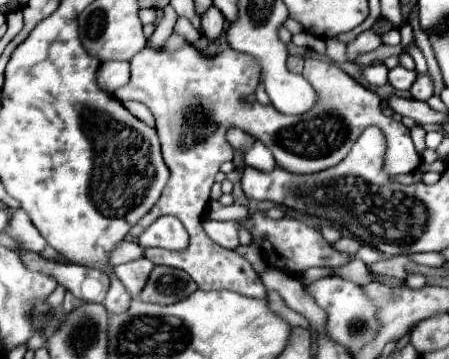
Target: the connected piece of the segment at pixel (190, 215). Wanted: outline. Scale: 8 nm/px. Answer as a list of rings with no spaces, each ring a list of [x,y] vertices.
[[[172,34],[168,38],[168,42],[160,50],[154,50],[154,48],[146,46],[142,52],[138,52],[130,60],[130,66],[132,66],[130,82],[124,88],[120,88],[114,96],[118,100],[138,100],[138,102],[142,102],[142,104],[146,104],[150,108],[150,112],[156,118],[156,132],[158,132],[160,146],[162,146],[162,158],[164,158],[164,162],[166,162],[166,166],[170,170],[170,180],[168,180],[160,200],[130,230],[130,236],[138,238],[156,218],[160,218],[164,214],[176,216],[186,226],[186,230],[190,234],[190,258],[184,258],[184,260],[182,258],[174,258],[174,266],[172,268],[186,270],[192,276],[192,280],[198,284],[200,290],[222,290],[222,288],[226,288],[226,290],[242,294],[242,296],[252,296],[252,298],[264,298],[266,296],[264,284],[256,276],[256,272],[250,266],[250,262],[244,256],[240,256],[238,252],[226,250],[226,248],[218,246],[216,242],[212,242],[210,236],[202,228],[202,218],[204,218],[204,212],[206,212],[208,202],[210,202],[210,188],[214,184],[214,176],[218,174],[222,162],[232,160],[232,146],[228,144],[228,140],[224,136],[224,132],[230,126],[242,128],[250,136],[260,138],[270,148],[274,160],[282,168],[286,168],[290,172],[296,172],[296,174],[312,174],[312,172],[320,172],[320,170],[326,170],[330,166],[336,166],[340,160],[344,160],[344,156],[352,148],[354,140],[362,134],[362,130],[366,126],[378,126],[386,134],[388,150],[386,150],[386,158],[384,158],[384,170],[390,176],[410,174],[422,162],[420,154],[414,150],[414,144],[412,144],[408,128],[402,122],[396,122],[394,118],[384,116],[384,112],[380,110],[380,98],[374,92],[370,92],[368,88],[360,86],[344,70],[340,70],[338,66],[334,66],[332,62],[326,62],[326,60],[312,60],[312,58],[306,60],[304,78],[316,90],[318,102],[316,102],[316,106],[312,110],[308,110],[306,114],[300,114],[300,116],[278,114],[278,110],[272,108],[272,106],[244,104],[242,98],[248,96],[248,94],[254,94],[254,86],[258,86],[260,64],[250,54],[242,54],[242,52],[236,52],[232,48],[228,48],[228,50],[212,56],[212,60],[208,60],[208,58],[200,56],[198,50],[194,46],[190,46],[182,36]]]

